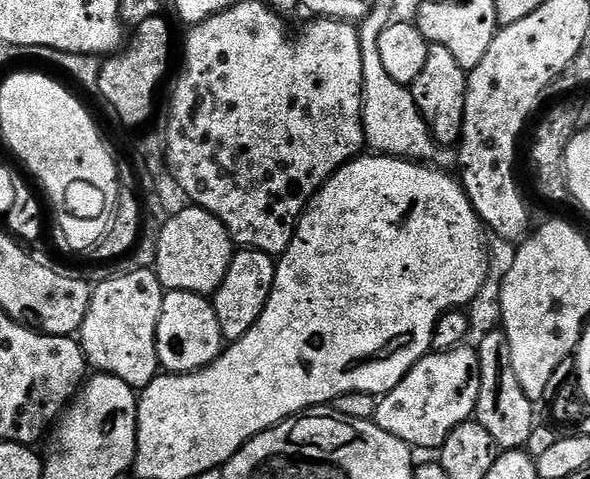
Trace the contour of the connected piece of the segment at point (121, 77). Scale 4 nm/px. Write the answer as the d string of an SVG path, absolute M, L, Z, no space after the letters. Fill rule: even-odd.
M146 18L134 27L135 36L132 40L130 37L125 49L108 57L100 68L97 93L127 126L143 126L150 120L155 110L159 85L167 78L167 69L171 66L171 26L164 18Z

